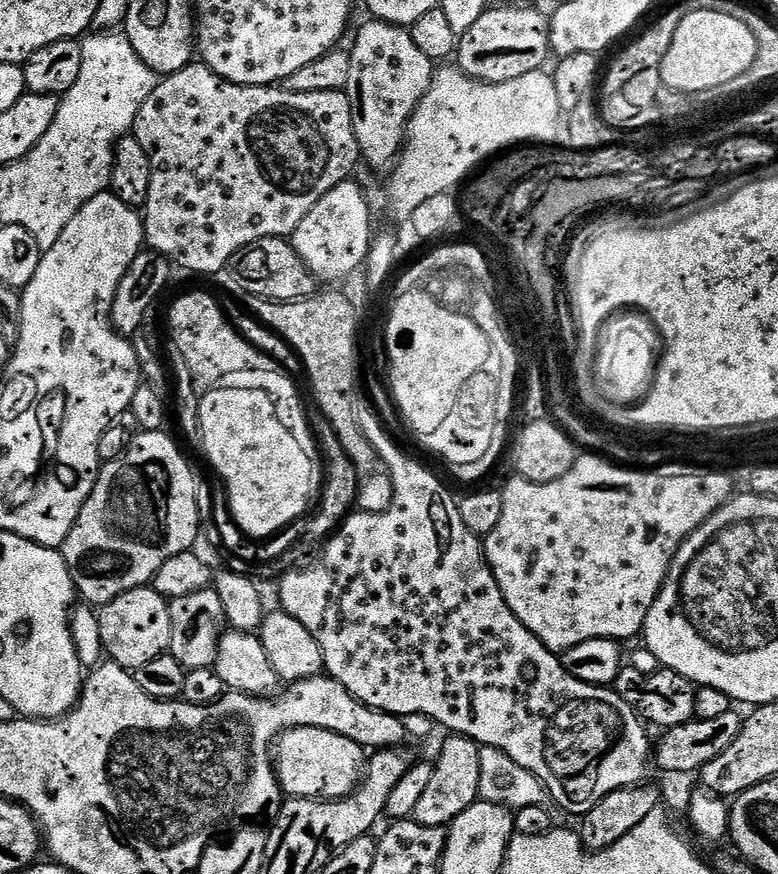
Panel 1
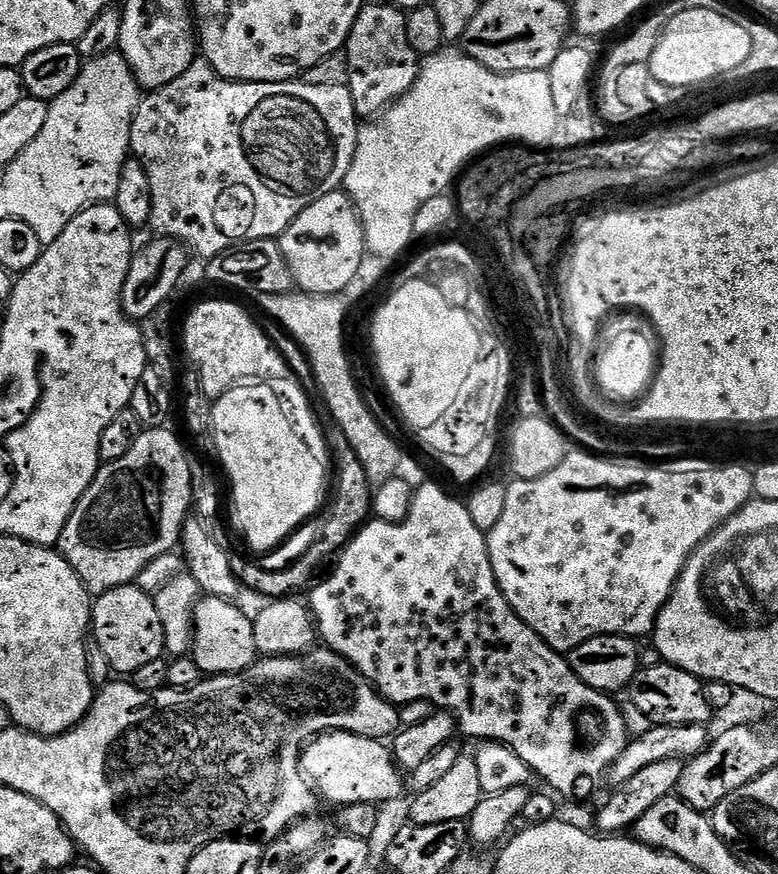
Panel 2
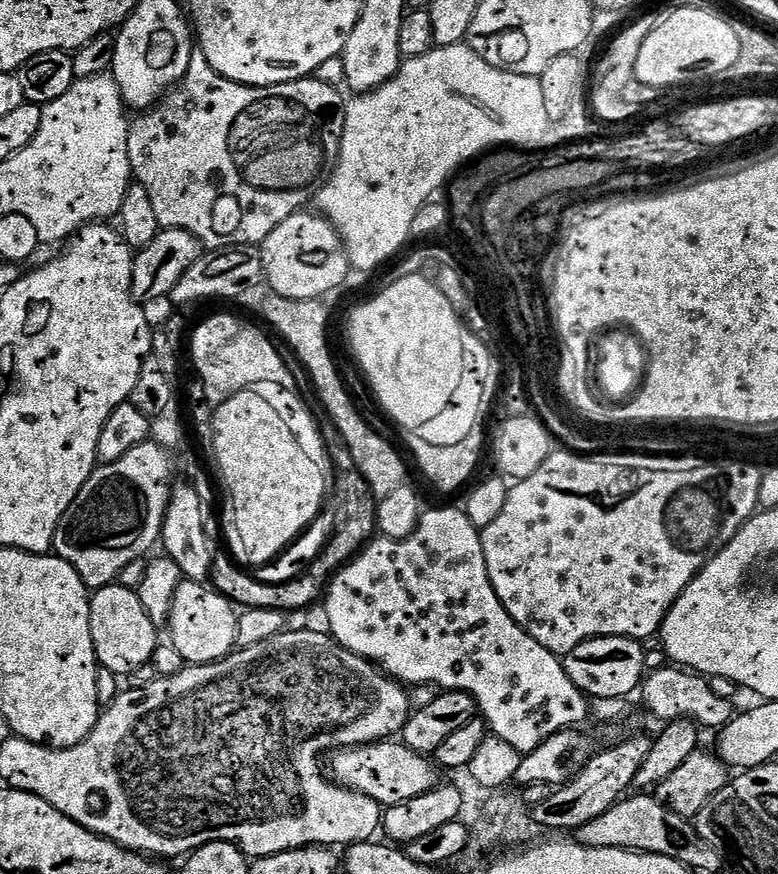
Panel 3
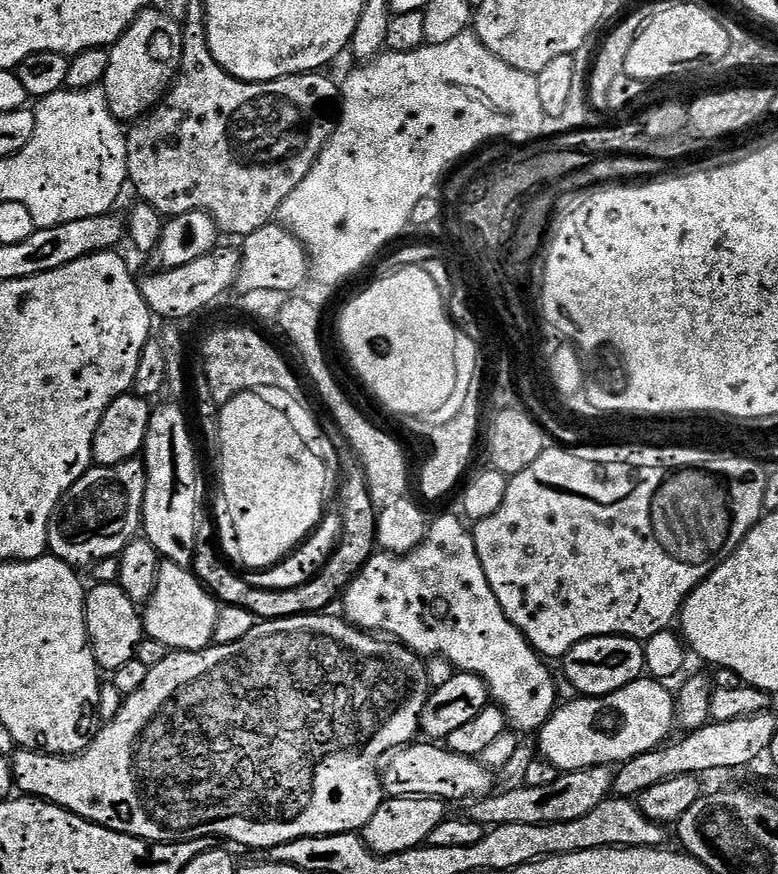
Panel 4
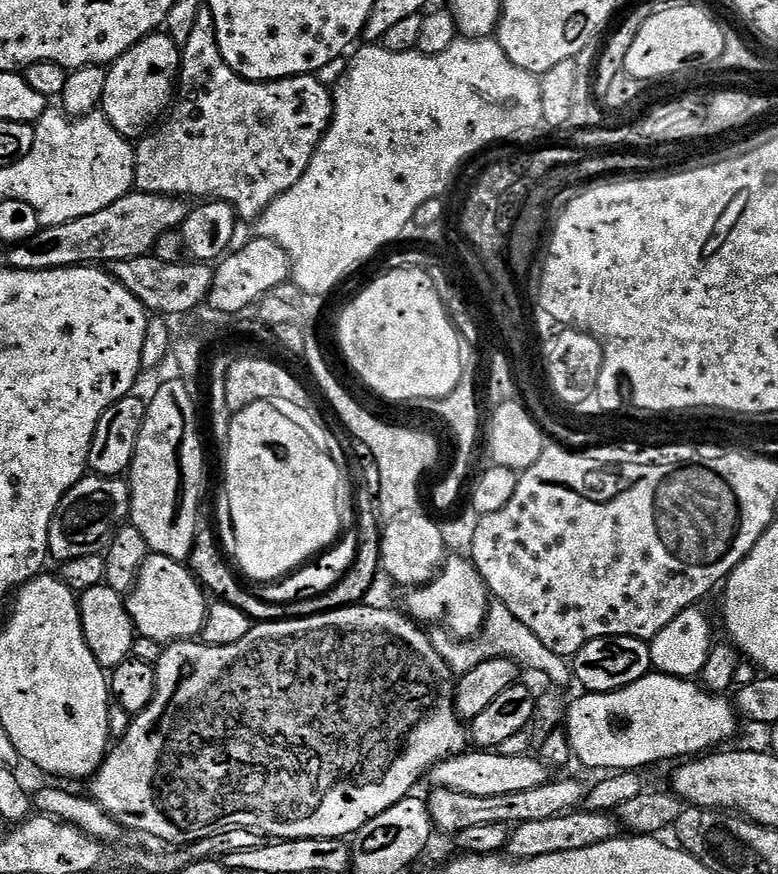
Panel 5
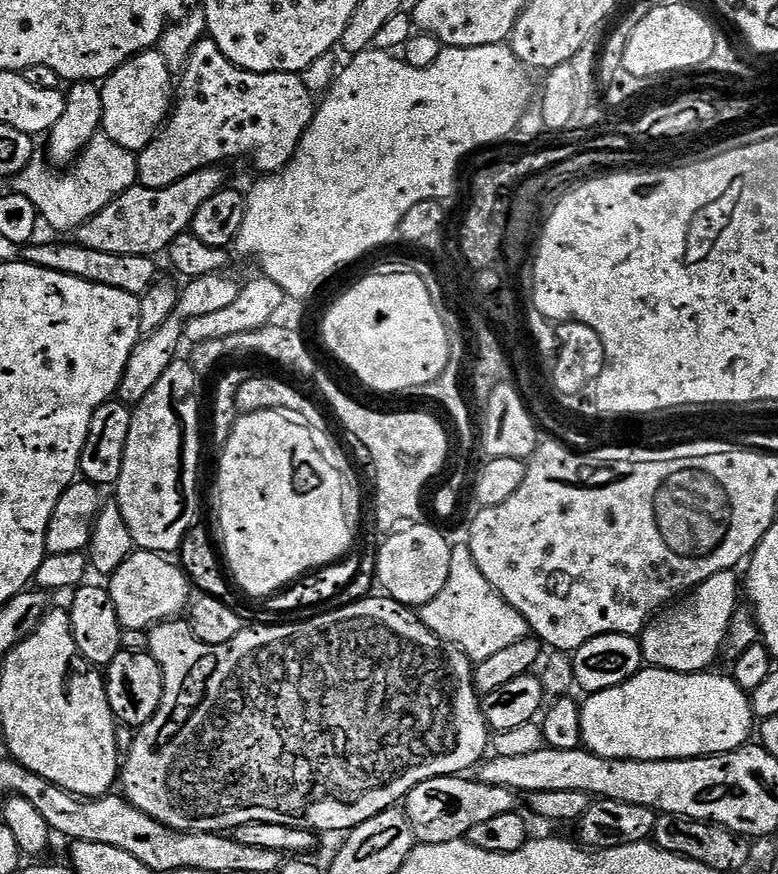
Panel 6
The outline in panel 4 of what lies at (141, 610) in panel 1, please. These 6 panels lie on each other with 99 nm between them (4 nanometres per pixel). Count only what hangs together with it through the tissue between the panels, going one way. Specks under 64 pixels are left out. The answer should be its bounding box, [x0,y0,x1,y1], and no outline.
[84,583,146,674]

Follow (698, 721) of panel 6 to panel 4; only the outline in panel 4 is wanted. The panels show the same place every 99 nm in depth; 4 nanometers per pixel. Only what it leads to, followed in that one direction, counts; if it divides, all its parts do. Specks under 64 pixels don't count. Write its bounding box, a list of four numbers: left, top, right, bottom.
[538,678,678,772]

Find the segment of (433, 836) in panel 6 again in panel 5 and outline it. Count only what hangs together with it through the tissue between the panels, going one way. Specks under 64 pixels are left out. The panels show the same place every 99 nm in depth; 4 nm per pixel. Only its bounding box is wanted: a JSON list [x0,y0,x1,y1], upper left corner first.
[426,779,586,834]

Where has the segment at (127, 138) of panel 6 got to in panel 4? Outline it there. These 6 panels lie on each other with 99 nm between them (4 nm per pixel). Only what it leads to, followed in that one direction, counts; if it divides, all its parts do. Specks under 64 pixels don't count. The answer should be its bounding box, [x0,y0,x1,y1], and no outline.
[102,11,184,122]

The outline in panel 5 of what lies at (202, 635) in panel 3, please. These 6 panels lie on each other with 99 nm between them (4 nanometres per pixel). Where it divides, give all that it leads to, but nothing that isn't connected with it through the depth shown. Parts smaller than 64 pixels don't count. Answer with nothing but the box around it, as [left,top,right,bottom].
[126,554,209,646]

